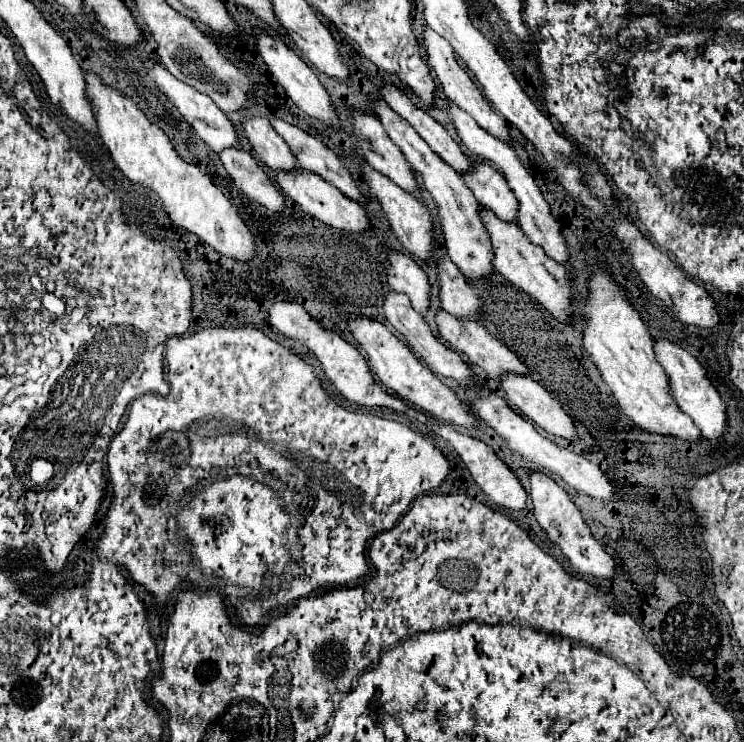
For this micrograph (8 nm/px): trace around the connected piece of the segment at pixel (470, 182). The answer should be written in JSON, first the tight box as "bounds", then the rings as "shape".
{"bounds":[464,163,518,225],"shape":[[[480,163],[464,175],[464,183],[484,207],[494,211],[498,219],[518,225],[518,199],[500,171]]]}

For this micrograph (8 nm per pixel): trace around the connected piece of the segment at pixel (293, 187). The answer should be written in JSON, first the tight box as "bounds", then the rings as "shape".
{"bounds":[278,171,372,233],"shape":[[[296,171],[296,173],[290,173],[290,175],[278,175],[278,185],[280,185],[280,191],[286,197],[290,197],[302,211],[306,211],[314,219],[326,223],[328,227],[334,227],[334,229],[340,229],[340,231],[348,231],[348,233],[366,233],[366,231],[372,229],[370,217],[366,215],[364,207],[358,207],[356,201],[348,199],[334,185],[326,183],[324,179],[320,179],[314,173]]]}

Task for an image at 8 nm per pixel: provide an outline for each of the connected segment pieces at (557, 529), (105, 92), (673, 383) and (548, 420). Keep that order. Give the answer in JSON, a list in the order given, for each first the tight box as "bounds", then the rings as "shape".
[{"bounds":[530,471,616,579],"shape":[[[532,471],[530,473],[530,485],[532,485],[532,511],[536,521],[542,525],[542,529],[548,533],[548,537],[560,545],[562,553],[570,559],[572,567],[578,573],[588,573],[600,579],[614,579],[616,575],[616,561],[612,555],[606,553],[606,549],[592,537],[590,527],[582,519],[578,507],[572,503],[568,493],[546,473]]]},{"bounds":[86,75,256,263],"shape":[[[86,75],[86,81],[102,141],[122,173],[130,181],[152,189],[172,223],[198,235],[228,259],[240,263],[252,261],[256,257],[254,235],[238,217],[238,211],[230,199],[196,165],[178,157],[170,139],[162,133],[162,129],[148,121],[148,117],[132,103],[130,97],[122,95],[114,87],[106,87],[96,75]]]},{"bounds":[654,341,728,439],"shape":[[[656,341],[654,351],[656,351],[656,359],[660,361],[666,375],[670,377],[670,389],[672,389],[672,395],[674,395],[676,403],[680,405],[680,409],[692,417],[692,421],[702,429],[702,435],[706,439],[724,437],[726,427],[728,427],[726,403],[722,401],[718,389],[712,385],[712,381],[706,377],[706,371],[702,369],[702,365],[688,351],[684,351],[680,345],[670,343],[670,341]]]},{"bounds":[500,375,578,443],"shape":[[[504,375],[500,379],[500,391],[522,415],[526,415],[536,427],[544,429],[548,435],[562,437],[568,443],[578,439],[574,419],[562,409],[558,399],[550,397],[550,393],[532,377]]]}]

